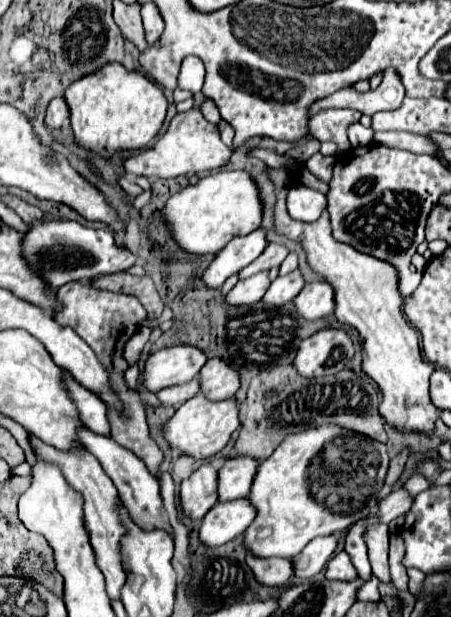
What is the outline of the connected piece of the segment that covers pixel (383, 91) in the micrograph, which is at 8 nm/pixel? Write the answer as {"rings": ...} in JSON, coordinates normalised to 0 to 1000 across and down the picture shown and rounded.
{"rings":[[[860,112],[851,115],[851,128],[838,144],[812,147],[812,151],[794,151],[785,141],[754,144],[741,154],[701,164],[687,183],[696,186],[701,180],[732,177],[732,173],[776,173],[776,177],[794,177],[807,186],[829,186],[838,180],[882,177],[891,160],[896,160],[896,138],[878,122],[878,115]]]}

